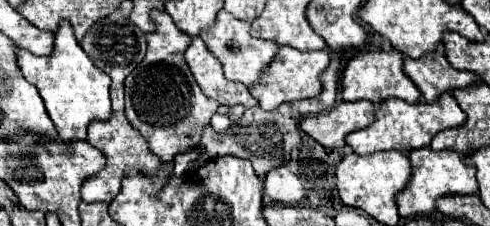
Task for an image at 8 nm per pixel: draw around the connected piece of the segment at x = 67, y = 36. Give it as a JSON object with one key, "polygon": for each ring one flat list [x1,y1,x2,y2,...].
{"polygon":[[61,21,55,35,53,53,47,57,37,57,29,51,17,49,17,65,25,79,33,83,45,103,45,109,57,129,57,135,71,143,73,139,87,137,87,125,95,119,109,119,111,117,111,99,109,99,109,83,111,79,93,65,87,53,75,39,73,27,69,21]]}

